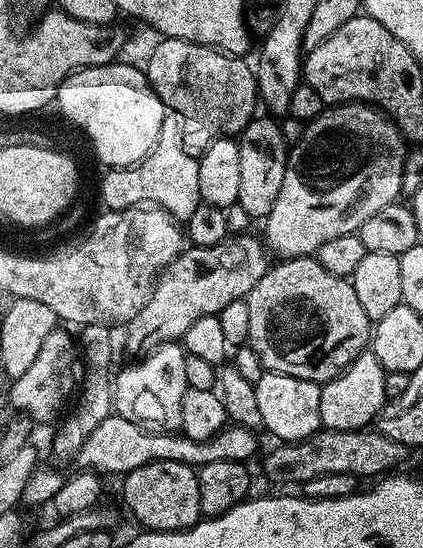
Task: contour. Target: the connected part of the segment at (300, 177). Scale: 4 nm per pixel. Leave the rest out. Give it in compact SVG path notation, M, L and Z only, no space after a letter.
M346 104L326 109L304 127L302 138L291 146L287 172L283 172L283 188L275 199L275 208L263 220L263 241L281 260L308 258L316 255L327 240L360 231L371 216L382 214L402 197L407 139L400 126L382 111L368 104Z

